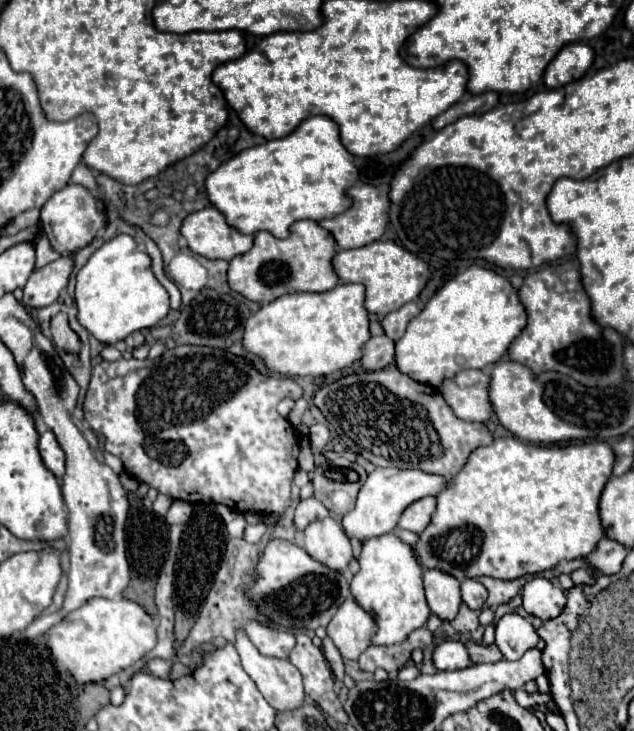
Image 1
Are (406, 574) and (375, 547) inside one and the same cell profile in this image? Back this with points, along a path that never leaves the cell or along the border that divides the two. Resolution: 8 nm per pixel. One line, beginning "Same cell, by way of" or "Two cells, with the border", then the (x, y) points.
Same cell, by way of (397, 554)

